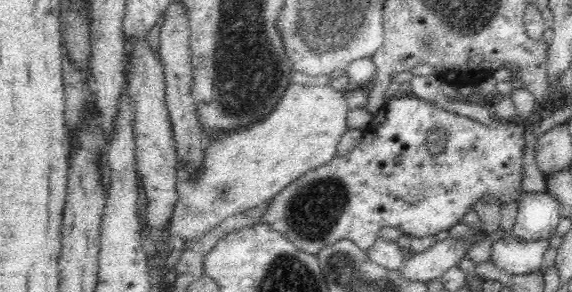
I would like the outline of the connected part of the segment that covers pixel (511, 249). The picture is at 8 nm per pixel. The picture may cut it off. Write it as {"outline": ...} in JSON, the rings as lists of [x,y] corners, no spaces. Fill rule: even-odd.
{"outline":[[[511,233],[507,238],[500,238],[490,246],[490,261],[498,268],[512,274],[528,274],[537,271],[543,261],[543,255],[550,247],[549,240],[526,241]]]}

